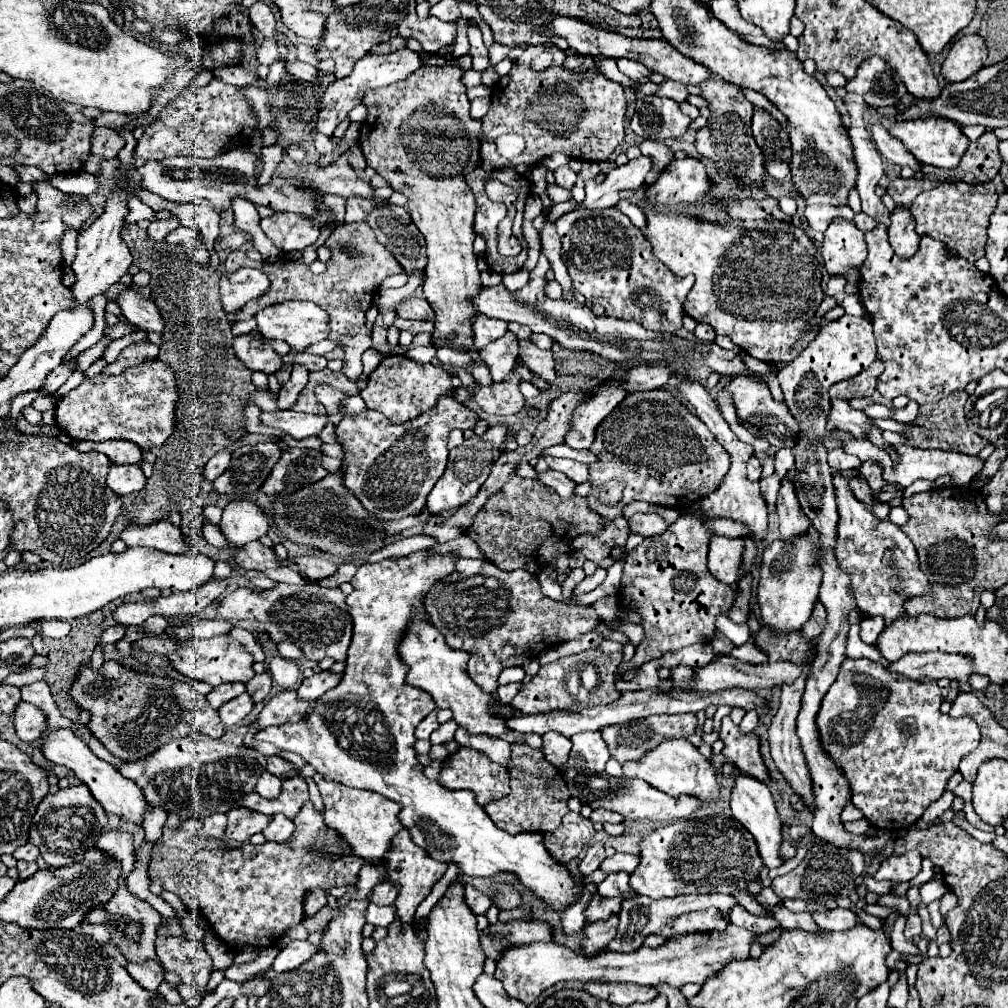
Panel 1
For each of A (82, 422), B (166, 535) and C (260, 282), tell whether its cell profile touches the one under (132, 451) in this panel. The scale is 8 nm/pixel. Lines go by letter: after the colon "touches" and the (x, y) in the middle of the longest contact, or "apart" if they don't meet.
A: touches (110, 439)
B: apart
C: apart

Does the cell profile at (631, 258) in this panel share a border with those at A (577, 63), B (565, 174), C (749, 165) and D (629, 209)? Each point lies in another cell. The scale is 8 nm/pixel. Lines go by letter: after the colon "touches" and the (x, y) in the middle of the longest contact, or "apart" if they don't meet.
A: apart
B: apart
C: apart
D: touches (628, 218)

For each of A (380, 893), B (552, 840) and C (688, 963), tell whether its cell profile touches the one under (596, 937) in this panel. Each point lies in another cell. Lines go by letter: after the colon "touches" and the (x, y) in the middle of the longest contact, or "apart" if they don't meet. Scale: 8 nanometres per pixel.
A: apart
B: apart
C: touches (593, 956)

